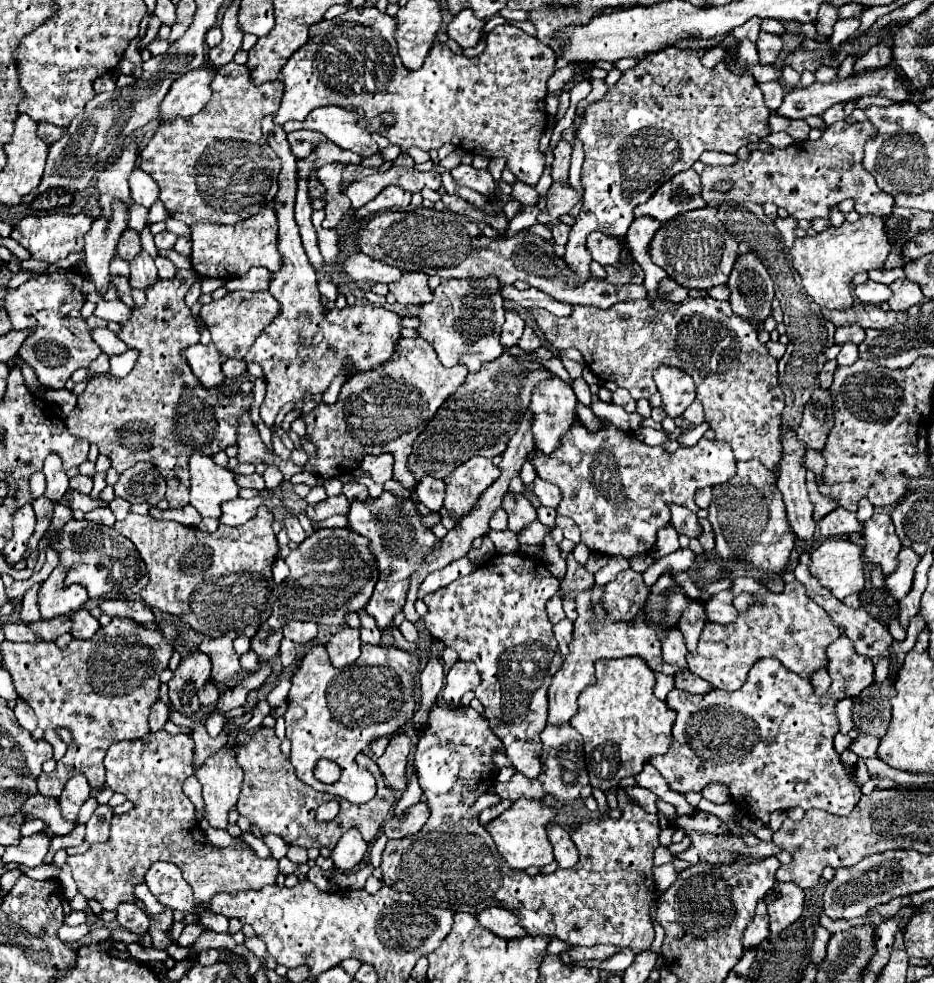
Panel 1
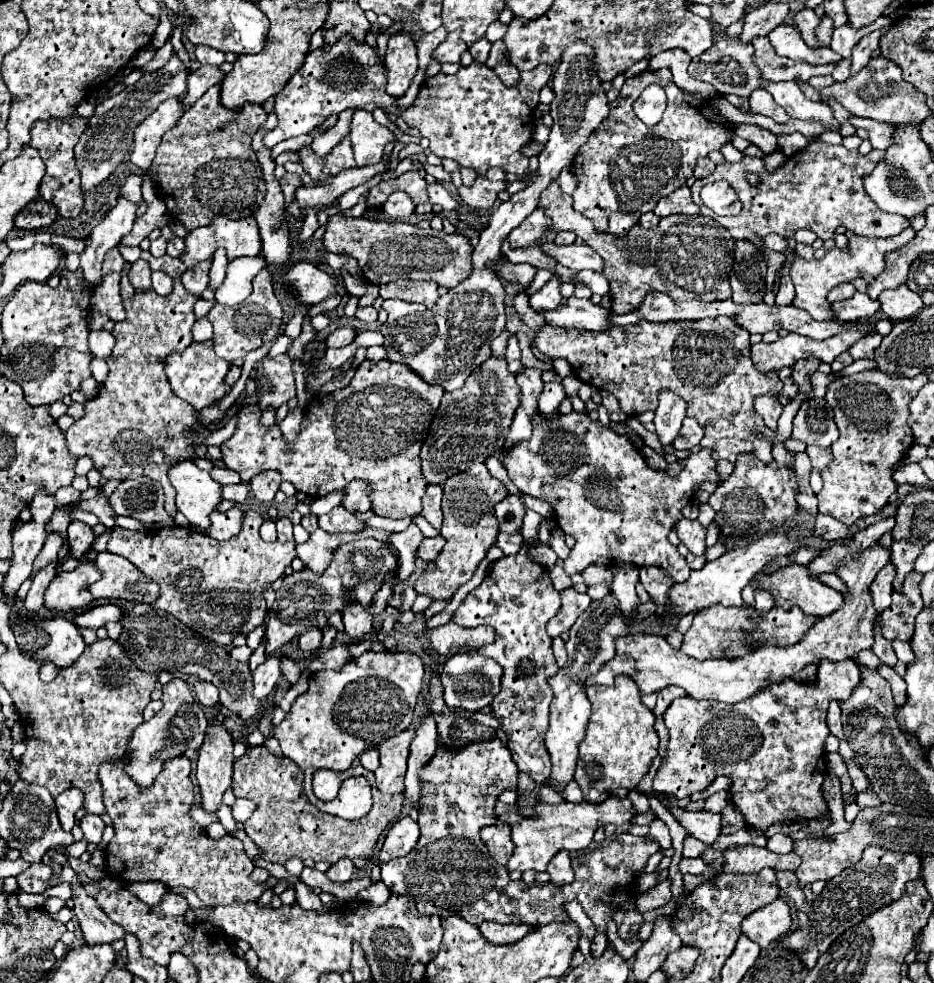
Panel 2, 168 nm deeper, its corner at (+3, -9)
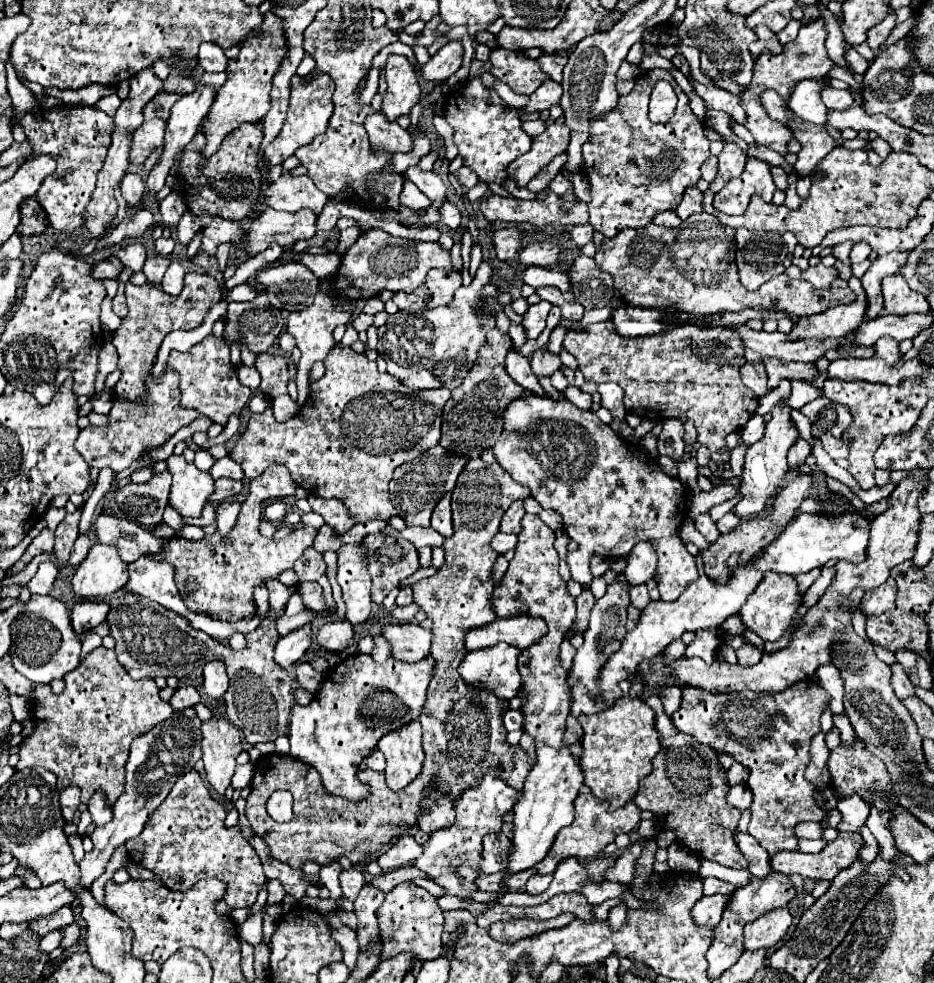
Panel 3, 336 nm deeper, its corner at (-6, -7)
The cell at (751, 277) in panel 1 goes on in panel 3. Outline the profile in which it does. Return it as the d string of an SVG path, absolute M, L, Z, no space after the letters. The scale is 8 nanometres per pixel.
M735 230L737 240L737 268L741 284L747 290L759 290L761 284L785 272L783 260L787 246L775 232L749 232Z

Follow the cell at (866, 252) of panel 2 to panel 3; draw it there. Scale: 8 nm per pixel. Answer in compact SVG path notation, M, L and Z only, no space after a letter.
M819 262L817 266L809 266L807 270L803 270L803 278L819 290L827 290L839 278L839 272L835 268L827 268Z

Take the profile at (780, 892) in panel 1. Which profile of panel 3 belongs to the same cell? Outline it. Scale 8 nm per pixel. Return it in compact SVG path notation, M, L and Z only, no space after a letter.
M777 908L773 912L767 912L759 916L757 920L749 922L745 926L745 950L757 950L757 948L771 948L775 946L793 924L793 916L787 908Z

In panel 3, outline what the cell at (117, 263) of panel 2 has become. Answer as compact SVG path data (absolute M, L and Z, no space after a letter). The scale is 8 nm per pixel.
M109 256L107 260L99 262L99 264L93 264L93 276L105 280L105 278L117 278L123 270L123 262L117 258L117 256Z

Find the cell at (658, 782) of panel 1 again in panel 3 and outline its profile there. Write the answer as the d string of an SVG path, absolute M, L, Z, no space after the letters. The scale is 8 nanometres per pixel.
M735 830L733 832L733 840L737 844L737 848L741 850L741 854L745 856L747 860L747 868L751 874L763 878L769 874L769 854L757 844L757 840L753 840L753 836L745 834L745 832L739 832Z

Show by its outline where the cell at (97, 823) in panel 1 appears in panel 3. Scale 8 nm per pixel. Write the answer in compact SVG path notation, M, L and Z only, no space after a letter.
M97 792L93 796L93 800L89 802L89 814L91 814L95 826L103 826L103 824L113 820L113 810L103 802L103 794L101 792Z

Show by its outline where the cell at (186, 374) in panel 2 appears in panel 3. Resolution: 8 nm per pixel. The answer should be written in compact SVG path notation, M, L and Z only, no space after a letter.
M207 336L189 352L173 350L169 354L169 366L181 374L181 404L185 408L199 410L213 422L225 424L231 414L241 414L243 406L251 398L251 390L237 380L237 368L229 360L229 346L223 342L223 338Z

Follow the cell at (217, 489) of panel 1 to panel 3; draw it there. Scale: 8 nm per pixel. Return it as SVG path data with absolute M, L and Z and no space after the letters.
M169 456L167 466L173 474L169 504L181 512L181 516L201 518L203 506L215 492L213 476L195 464L187 464L183 456Z

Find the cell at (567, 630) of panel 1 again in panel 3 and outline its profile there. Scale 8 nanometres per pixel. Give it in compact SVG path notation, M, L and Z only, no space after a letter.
M563 640L561 642L561 664L563 664L565 670L569 670L569 664L571 664L573 656L575 656L575 648L571 646L569 640Z

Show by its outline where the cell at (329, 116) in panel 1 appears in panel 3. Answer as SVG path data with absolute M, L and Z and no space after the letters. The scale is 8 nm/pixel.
M373 112L365 120L365 130L369 132L369 142L373 152L409 152L413 140L407 130L403 130L395 120L387 120L383 112Z

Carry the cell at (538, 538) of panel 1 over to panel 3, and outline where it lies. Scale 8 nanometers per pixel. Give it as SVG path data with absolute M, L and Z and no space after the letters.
M499 532L495 538L493 538L493 550L497 550L499 554L507 552L507 550L513 550L517 546L517 536L515 534L505 534L505 532Z

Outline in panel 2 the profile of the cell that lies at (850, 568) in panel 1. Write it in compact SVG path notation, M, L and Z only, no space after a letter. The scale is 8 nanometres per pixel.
M800 548L798 554L794 556L792 564L788 564L786 568L780 568L780 570L776 570L772 574L758 574L754 578L754 582L756 582L754 590L770 592L774 596L774 606L780 606L784 610L792 608L792 606L798 606L804 614L814 616L814 618L822 618L822 616L828 616L828 614L836 612L844 602L842 594L828 588L828 586L824 586L824 584L820 584L818 578L808 578L808 564L812 560L814 560L814 550L812 548L810 550Z

